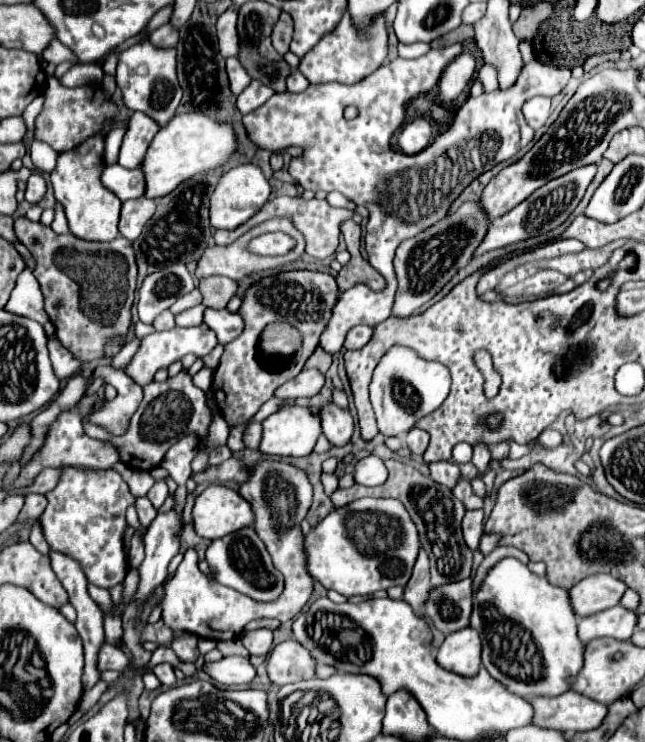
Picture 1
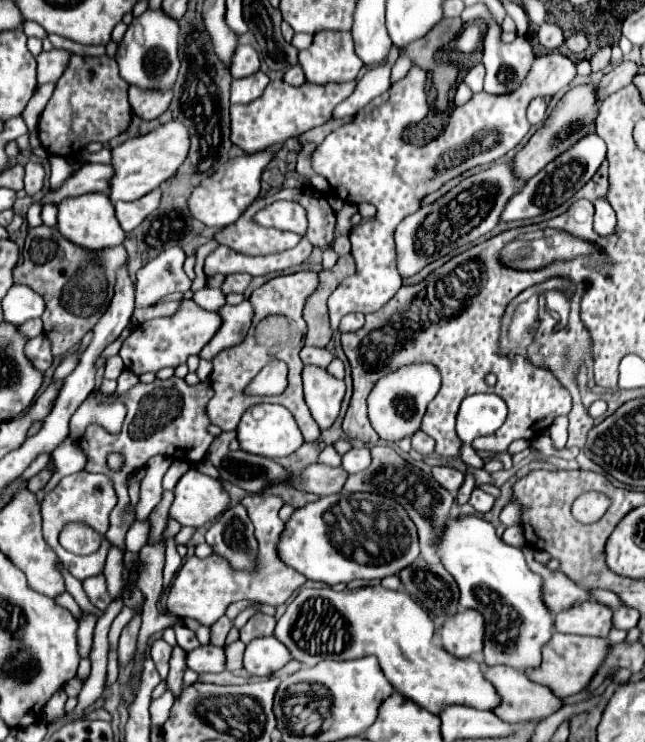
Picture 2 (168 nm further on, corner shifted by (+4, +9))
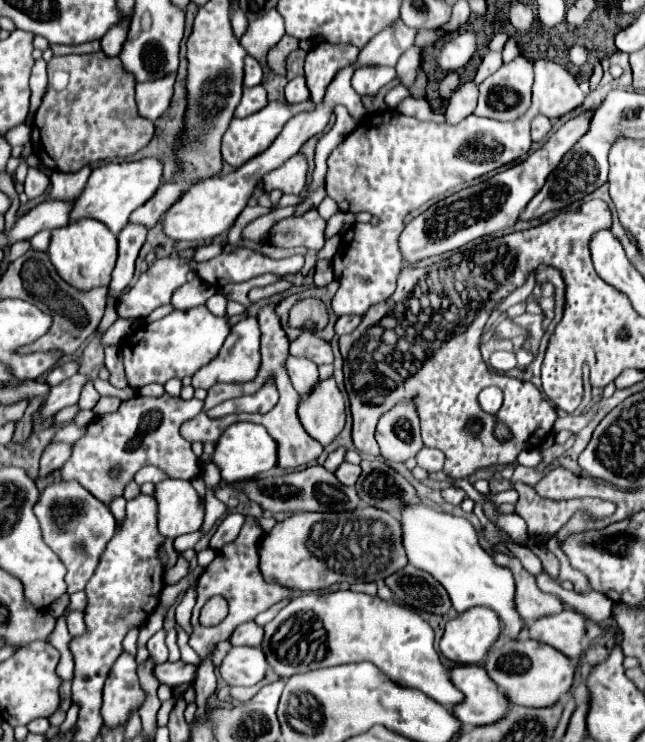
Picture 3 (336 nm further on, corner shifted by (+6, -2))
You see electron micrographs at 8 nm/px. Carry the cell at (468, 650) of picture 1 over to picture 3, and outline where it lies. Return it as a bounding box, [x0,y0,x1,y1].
[440,608,500,664]

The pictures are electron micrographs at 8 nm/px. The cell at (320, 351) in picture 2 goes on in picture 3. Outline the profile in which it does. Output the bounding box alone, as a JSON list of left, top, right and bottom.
[290,332,334,366]

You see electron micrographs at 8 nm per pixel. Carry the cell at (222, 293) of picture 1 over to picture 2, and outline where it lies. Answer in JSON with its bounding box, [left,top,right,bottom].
[222,273,254,293]

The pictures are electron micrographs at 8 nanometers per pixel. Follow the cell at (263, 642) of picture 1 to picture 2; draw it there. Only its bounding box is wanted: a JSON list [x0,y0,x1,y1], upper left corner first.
[240,613,276,643]

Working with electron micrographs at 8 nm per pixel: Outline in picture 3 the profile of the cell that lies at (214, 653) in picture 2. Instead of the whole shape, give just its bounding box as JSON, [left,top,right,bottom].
[154,660,196,688]

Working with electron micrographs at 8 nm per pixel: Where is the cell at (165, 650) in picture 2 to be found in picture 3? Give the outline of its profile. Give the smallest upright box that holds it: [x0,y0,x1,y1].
[146,630,168,666]

